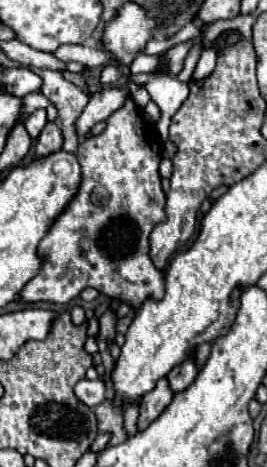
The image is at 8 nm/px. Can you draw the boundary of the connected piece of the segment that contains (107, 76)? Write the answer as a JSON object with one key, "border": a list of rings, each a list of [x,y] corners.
{"border":[[[110,64],[102,70],[100,80],[104,84],[114,84],[121,76],[122,73],[119,66],[116,64]]]}

